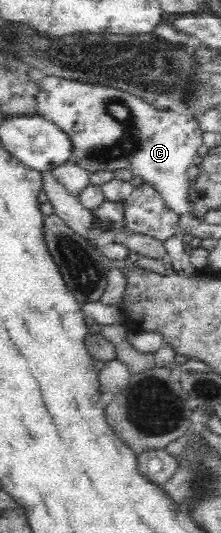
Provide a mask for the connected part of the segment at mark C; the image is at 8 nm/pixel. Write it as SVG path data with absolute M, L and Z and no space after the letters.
M39 76L41 92L37 107L41 116L53 121L73 141L72 162L89 173L121 168L156 186L165 203L178 215L189 213L188 168L202 145L202 130L191 112L155 108L143 99L116 88L105 88Z

